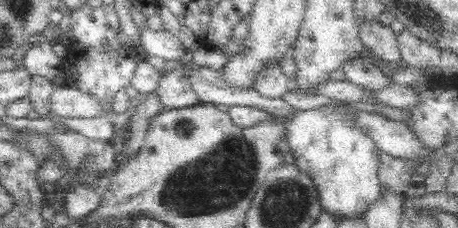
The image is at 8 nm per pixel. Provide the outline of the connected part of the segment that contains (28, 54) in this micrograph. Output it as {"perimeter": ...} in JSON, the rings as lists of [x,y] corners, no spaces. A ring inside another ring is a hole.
{"perimeter":[[[47,41],[33,43],[24,51],[20,65],[25,67],[29,74],[47,76],[53,83],[59,83],[62,81],[60,69],[64,67],[64,63],[55,55],[51,47],[52,44]]]}

